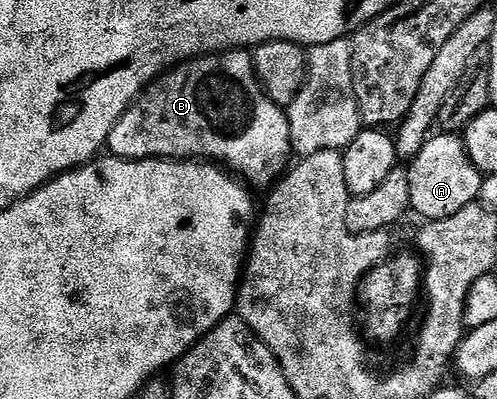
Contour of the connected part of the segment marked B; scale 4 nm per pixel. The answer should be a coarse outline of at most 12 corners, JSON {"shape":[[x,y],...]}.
{"shape":[[251,55],[157,76],[106,148],[260,176],[291,142]]}

